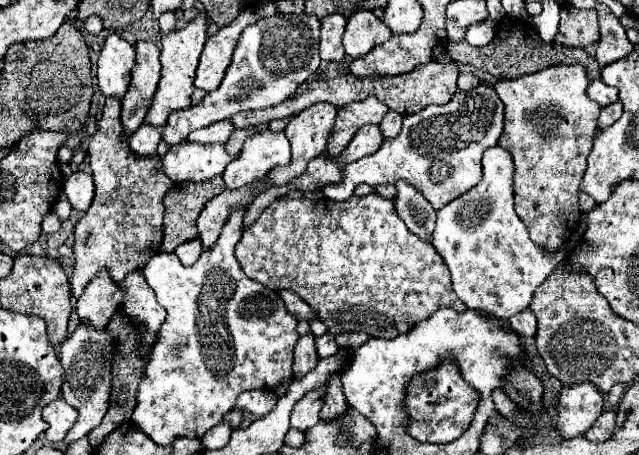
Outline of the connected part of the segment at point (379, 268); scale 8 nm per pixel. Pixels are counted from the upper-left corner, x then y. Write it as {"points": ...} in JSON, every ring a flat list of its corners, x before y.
{"points":[[370,193,364,197,352,195,346,201,332,199,276,199,264,213,248,227,236,245,236,259,244,273,268,289,290,289,304,299,328,327,328,333,316,337,320,357,338,351,336,335,346,331,364,331,374,337,396,337,408,333,418,321,428,319,442,307,466,311,458,295,452,291,448,267,430,243,420,241,408,231,404,221,396,215,394,203]]}

